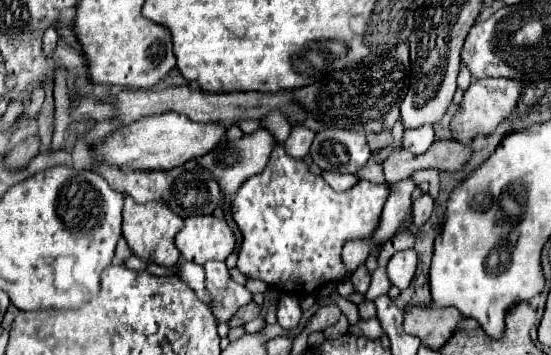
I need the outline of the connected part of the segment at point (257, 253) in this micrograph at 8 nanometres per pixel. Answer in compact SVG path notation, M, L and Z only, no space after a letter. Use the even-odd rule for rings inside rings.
M278 144L272 150L266 170L262 174L248 178L240 186L232 202L232 216L244 236L240 254L238 254L238 270L248 278L262 280L268 286L274 286L282 292L290 292L294 296L316 294L318 288L322 288L324 284L348 278L350 272L346 270L340 258L342 246L348 240L372 238L372 232L380 224L380 214L382 214L388 194L390 194L388 184L372 184L368 180L358 180L354 188L346 192L336 192L322 180L322 176L314 176L302 160L288 158L284 146ZM280 206L286 206L292 212L292 216L286 220L280 218L276 214L276 208Z

